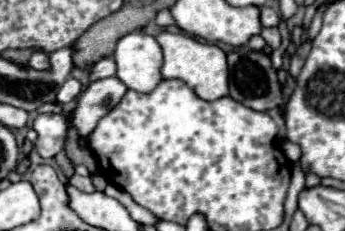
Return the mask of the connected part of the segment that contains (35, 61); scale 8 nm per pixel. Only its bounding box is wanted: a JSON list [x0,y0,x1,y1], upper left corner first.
[30,51,50,71]

